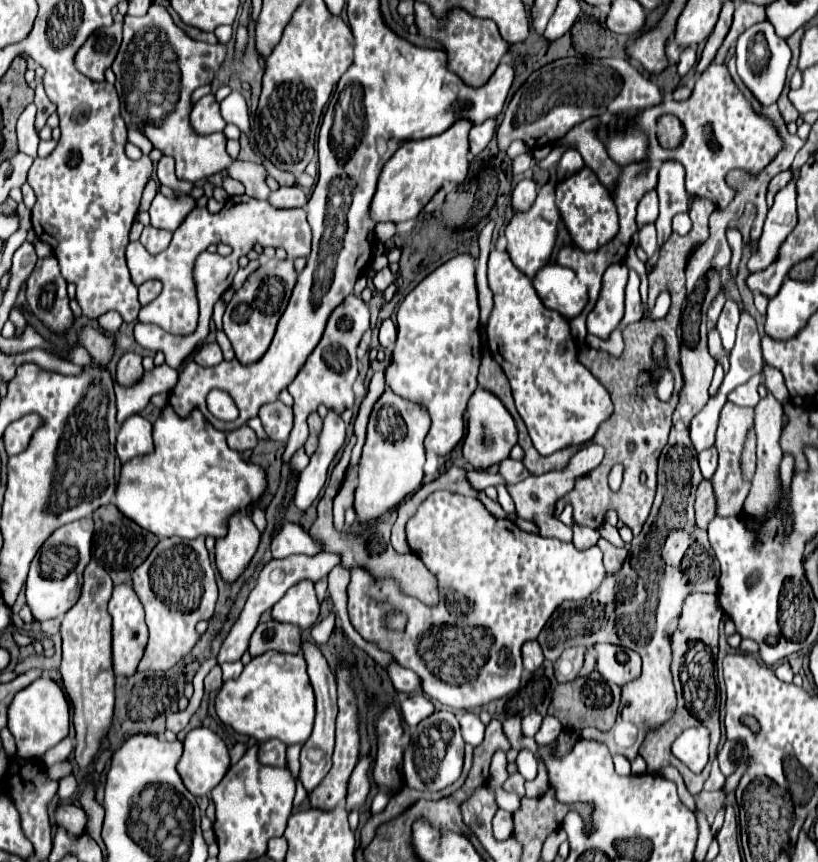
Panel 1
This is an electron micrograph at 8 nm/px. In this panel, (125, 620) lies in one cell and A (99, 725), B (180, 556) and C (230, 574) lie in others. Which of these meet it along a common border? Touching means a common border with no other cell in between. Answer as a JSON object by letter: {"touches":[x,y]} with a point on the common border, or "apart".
{"A":{"touches":[111,632]},"B":{"touches":[138,600]},"C":"apart"}

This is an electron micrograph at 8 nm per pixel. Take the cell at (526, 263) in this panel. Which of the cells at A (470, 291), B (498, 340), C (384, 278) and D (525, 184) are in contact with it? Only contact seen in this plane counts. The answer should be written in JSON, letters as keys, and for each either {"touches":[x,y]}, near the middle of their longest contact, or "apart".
{"A":"apart","B":{"touches":[517,266]},"C":"apart","D":{"touches":[529,204]}}

